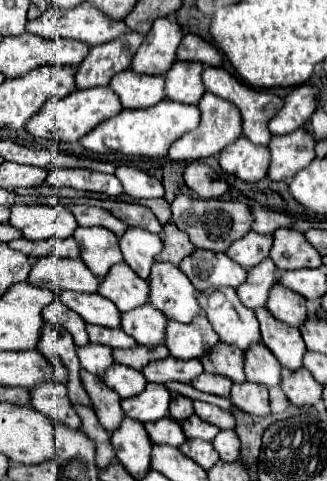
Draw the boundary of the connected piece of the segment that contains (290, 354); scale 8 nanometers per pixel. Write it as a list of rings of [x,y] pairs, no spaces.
[[[258,308],[256,318],[260,322],[262,342],[270,348],[278,362],[288,370],[298,370],[302,366],[302,356],[306,352],[300,330],[276,320],[268,308]]]

